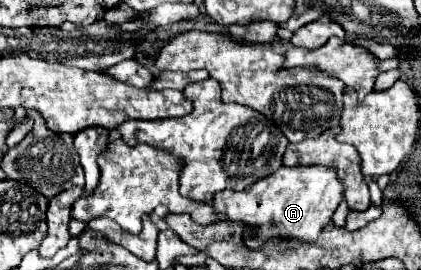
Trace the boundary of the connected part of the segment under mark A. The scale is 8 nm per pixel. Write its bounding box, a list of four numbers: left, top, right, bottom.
[211,166,343,250]

